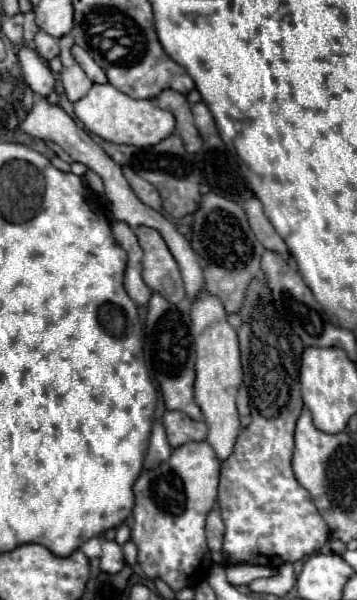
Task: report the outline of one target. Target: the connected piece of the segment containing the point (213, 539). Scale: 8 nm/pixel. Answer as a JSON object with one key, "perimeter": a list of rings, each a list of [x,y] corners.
{"perimeter":[[[217,507],[207,515],[205,531],[207,531],[207,543],[209,543],[209,549],[211,549],[211,551],[221,551],[221,549],[223,549],[223,533],[225,533],[225,525],[223,525],[223,521],[221,521],[221,515],[219,515],[219,509],[217,509]]]}

